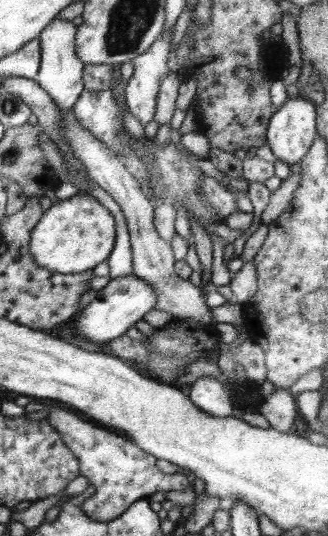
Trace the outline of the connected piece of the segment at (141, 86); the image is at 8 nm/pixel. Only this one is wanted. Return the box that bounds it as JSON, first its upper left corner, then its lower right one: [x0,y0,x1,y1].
[123,26,174,127]

